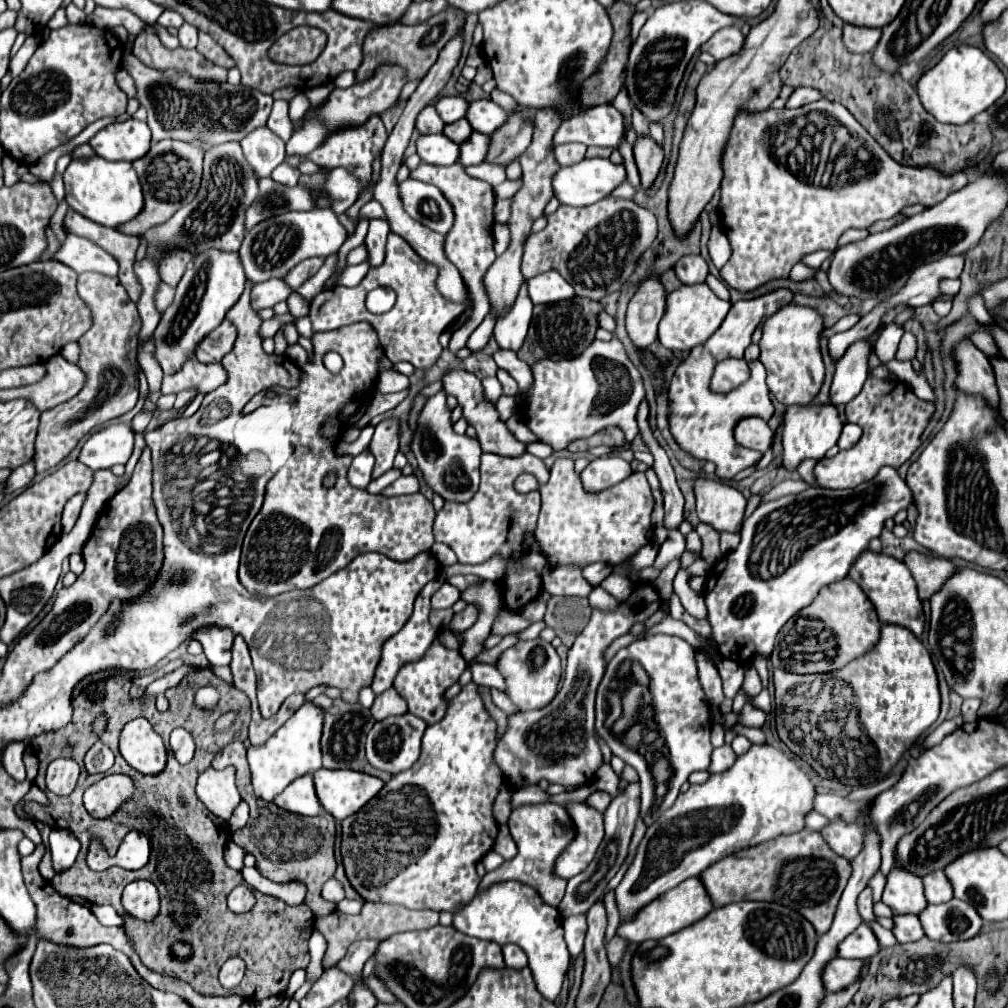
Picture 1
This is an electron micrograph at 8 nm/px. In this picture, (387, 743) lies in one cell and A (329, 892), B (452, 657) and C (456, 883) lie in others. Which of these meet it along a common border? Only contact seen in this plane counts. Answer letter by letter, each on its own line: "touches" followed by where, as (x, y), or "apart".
A: apart
B: touches (418, 717)
C: touches (418, 756)

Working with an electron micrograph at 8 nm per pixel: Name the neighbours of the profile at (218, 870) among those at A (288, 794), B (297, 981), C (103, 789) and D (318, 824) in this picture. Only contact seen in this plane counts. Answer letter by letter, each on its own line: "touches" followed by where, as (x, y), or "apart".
A: apart
B: touches (289, 979)
C: touches (118, 808)
D: touches (223, 747)

